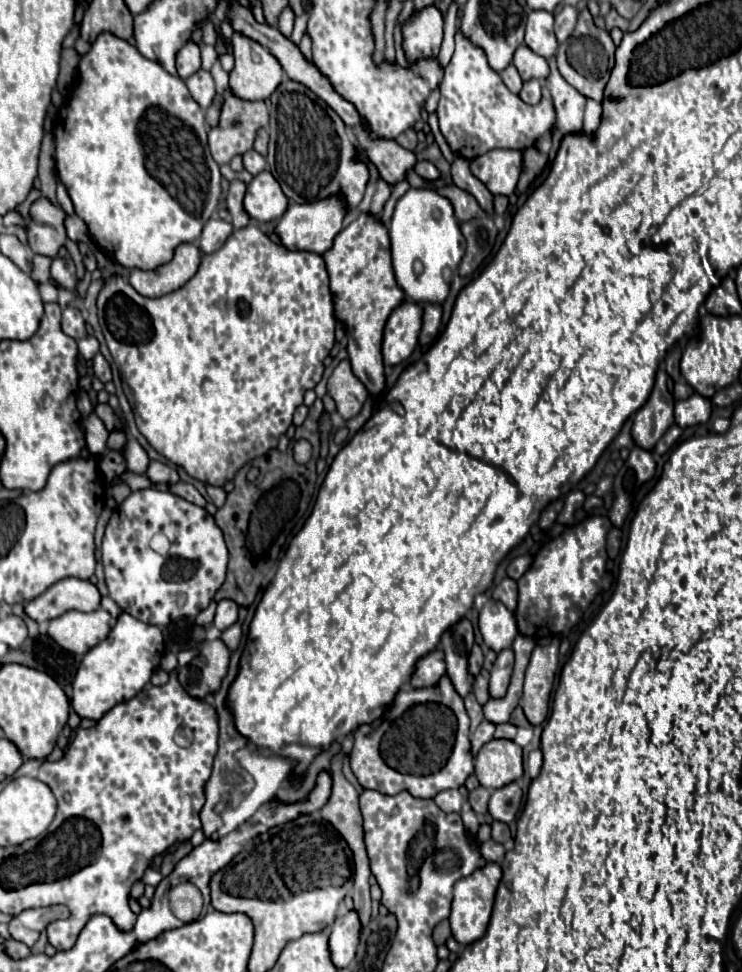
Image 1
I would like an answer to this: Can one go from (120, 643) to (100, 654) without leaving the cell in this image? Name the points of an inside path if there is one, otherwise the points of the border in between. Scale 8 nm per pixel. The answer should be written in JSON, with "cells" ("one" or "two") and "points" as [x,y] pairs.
{"cells":"one","points":[[110,652]]}

